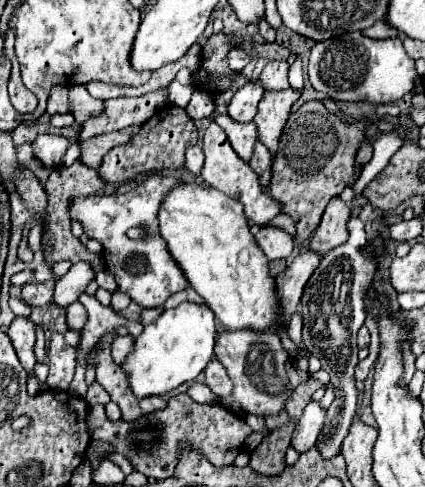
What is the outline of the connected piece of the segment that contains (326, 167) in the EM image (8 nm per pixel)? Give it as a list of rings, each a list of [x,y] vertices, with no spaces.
[[[307,102],[289,116],[281,136],[279,156],[273,160],[269,194],[283,206],[281,212],[291,216],[295,222],[295,246],[309,240],[309,236],[317,230],[329,200],[339,196],[343,188],[355,182],[359,174],[355,168],[355,156],[365,138],[365,126],[367,122],[361,120],[345,124],[339,116],[329,114],[321,102]]]

